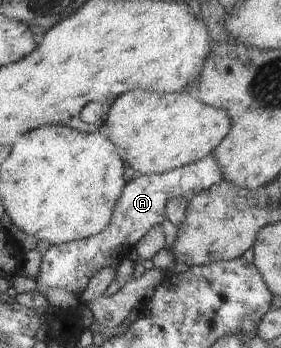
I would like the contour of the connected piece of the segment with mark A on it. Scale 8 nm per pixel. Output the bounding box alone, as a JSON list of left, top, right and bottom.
[35,156,222,298]

